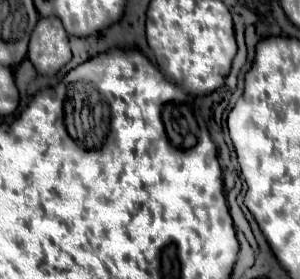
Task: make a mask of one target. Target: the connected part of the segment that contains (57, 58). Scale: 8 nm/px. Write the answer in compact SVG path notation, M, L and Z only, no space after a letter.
M39 17L27 55L35 69L43 75L55 75L71 59L69 35L65 27L61 27L59 19Z

